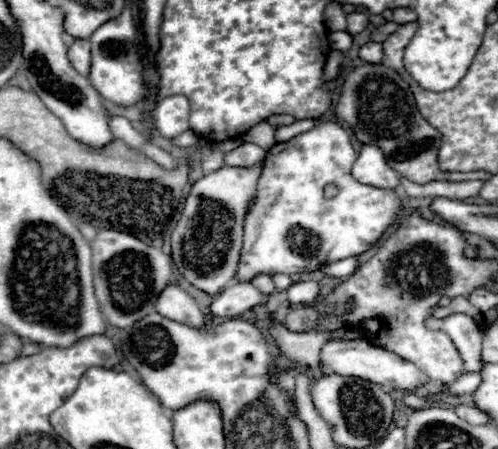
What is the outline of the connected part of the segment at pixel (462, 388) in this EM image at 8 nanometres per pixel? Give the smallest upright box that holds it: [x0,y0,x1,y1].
[446,372,482,396]

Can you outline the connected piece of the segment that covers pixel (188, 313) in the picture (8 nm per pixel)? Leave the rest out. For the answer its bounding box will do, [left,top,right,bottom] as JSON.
[156,286,206,328]

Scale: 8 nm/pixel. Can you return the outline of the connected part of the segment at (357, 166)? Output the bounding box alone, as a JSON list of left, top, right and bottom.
[352,146,400,190]

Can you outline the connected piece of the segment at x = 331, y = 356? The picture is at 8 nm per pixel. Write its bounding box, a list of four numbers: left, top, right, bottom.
[320,340,424,390]

